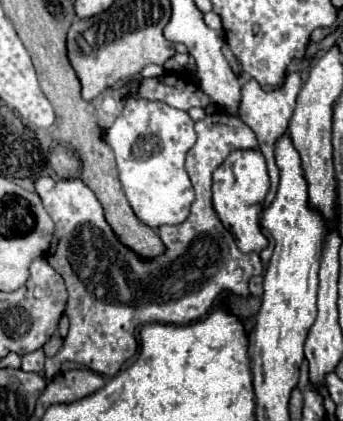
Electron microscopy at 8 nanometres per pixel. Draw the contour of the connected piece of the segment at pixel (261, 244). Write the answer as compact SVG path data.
M237 149L213 171L213 209L217 211L225 229L235 237L237 247L243 253L261 253L267 247L267 239L259 229L259 215L263 211L263 199L269 191L269 175L265 159L259 149Z

